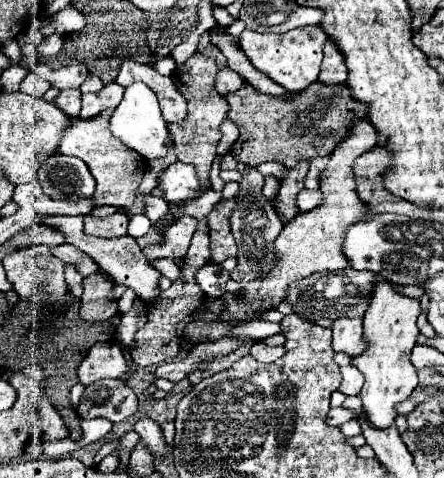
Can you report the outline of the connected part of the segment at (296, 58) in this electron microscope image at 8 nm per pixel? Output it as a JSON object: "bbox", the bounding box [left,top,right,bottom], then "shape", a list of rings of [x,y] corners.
{"bbox":[238,25,328,91],"shape":[[[308,25],[308,27],[298,27],[294,31],[288,31],[284,35],[256,33],[256,31],[244,29],[238,43],[258,71],[266,73],[272,81],[276,81],[284,89],[304,91],[310,83],[318,79],[320,65],[322,65],[322,49],[326,39],[328,35],[320,25]]]}

